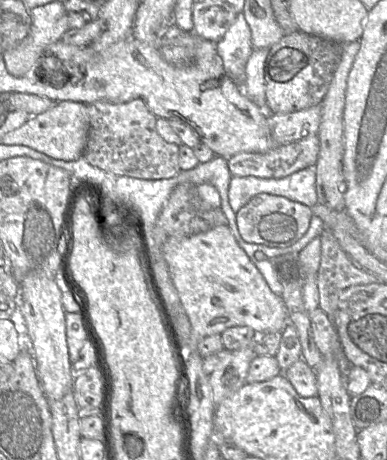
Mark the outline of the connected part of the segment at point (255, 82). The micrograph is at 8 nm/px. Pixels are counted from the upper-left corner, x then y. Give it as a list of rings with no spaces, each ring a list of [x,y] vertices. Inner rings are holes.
[[[254,49],[246,66],[244,92],[268,118],[273,115],[266,100],[265,64],[270,49]]]

